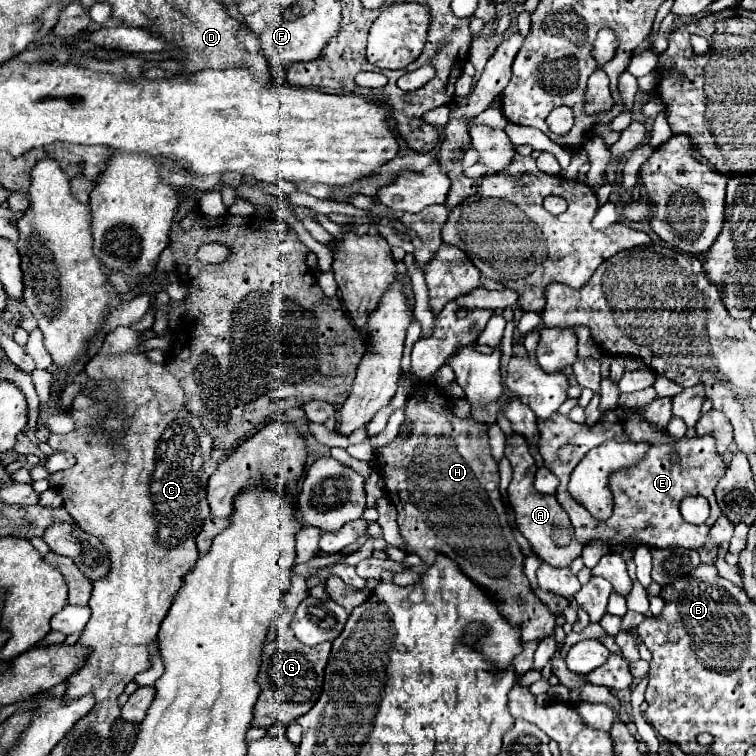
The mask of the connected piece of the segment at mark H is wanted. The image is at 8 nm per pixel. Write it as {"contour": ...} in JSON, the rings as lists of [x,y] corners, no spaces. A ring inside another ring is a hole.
{"contour":[[[410,395],[406,401],[406,419],[402,427],[412,427],[408,435],[398,433],[394,441],[384,447],[376,447],[378,471],[386,483],[386,497],[398,511],[398,531],[406,541],[406,553],[418,555],[426,565],[432,565],[436,553],[444,553],[454,559],[470,579],[486,587],[498,601],[500,611],[508,617],[508,621],[520,625],[522,641],[542,641],[546,637],[554,637],[556,617],[538,601],[532,593],[530,583],[522,571],[524,555],[520,553],[518,543],[512,537],[508,527],[506,511],[500,501],[500,473],[498,461],[492,457],[488,427],[484,423],[474,423],[472,419],[454,417],[450,403],[430,403],[424,395]]]}

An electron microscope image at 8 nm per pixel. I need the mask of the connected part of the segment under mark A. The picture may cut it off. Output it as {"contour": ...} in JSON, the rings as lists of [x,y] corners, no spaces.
{"contour":[[[512,435],[506,441],[506,451],[504,453],[510,459],[512,471],[514,471],[512,481],[510,481],[508,499],[510,499],[514,515],[516,515],[516,527],[518,527],[518,531],[530,541],[532,549],[536,551],[536,555],[544,563],[550,563],[552,567],[570,567],[570,563],[580,557],[582,545],[572,539],[572,535],[570,535],[572,529],[570,529],[568,515],[562,509],[562,505],[556,501],[556,497],[554,495],[538,493],[534,489],[532,481],[534,481],[534,475],[536,475],[536,461],[530,455],[526,439],[520,437],[520,435]]]}

